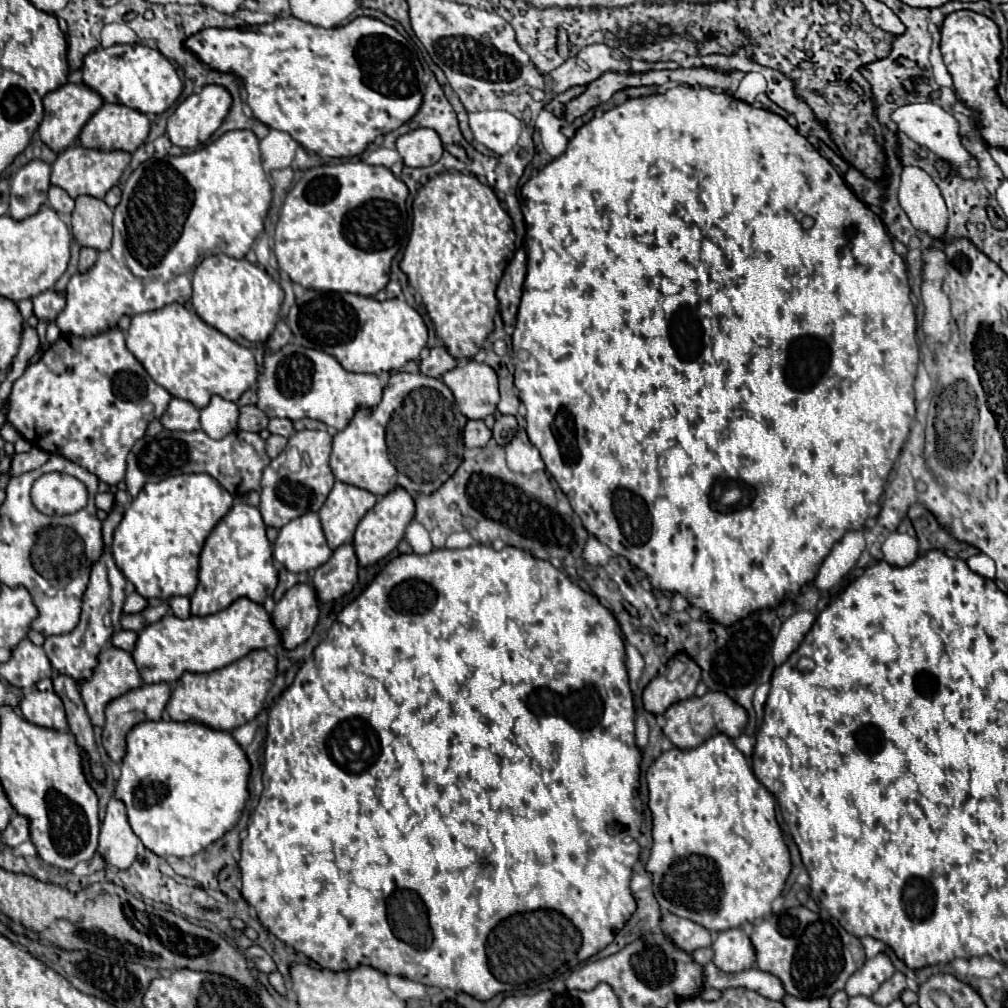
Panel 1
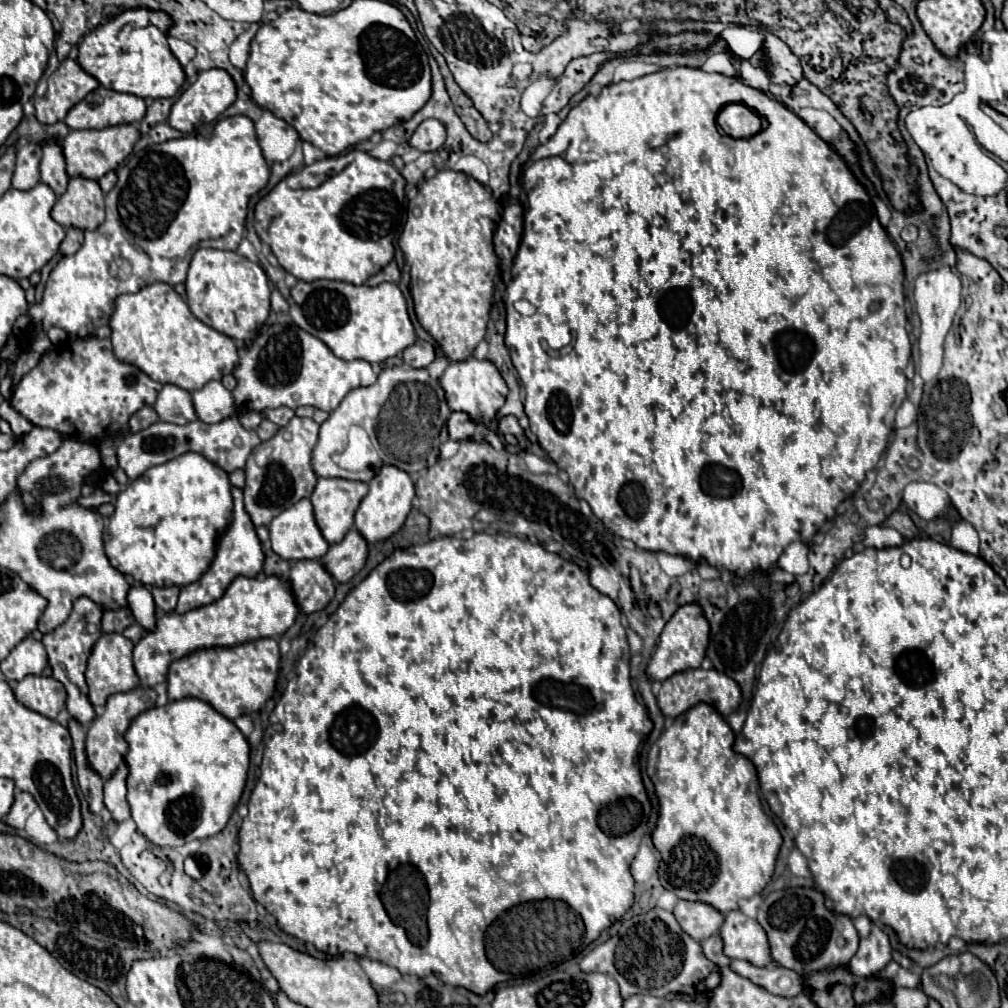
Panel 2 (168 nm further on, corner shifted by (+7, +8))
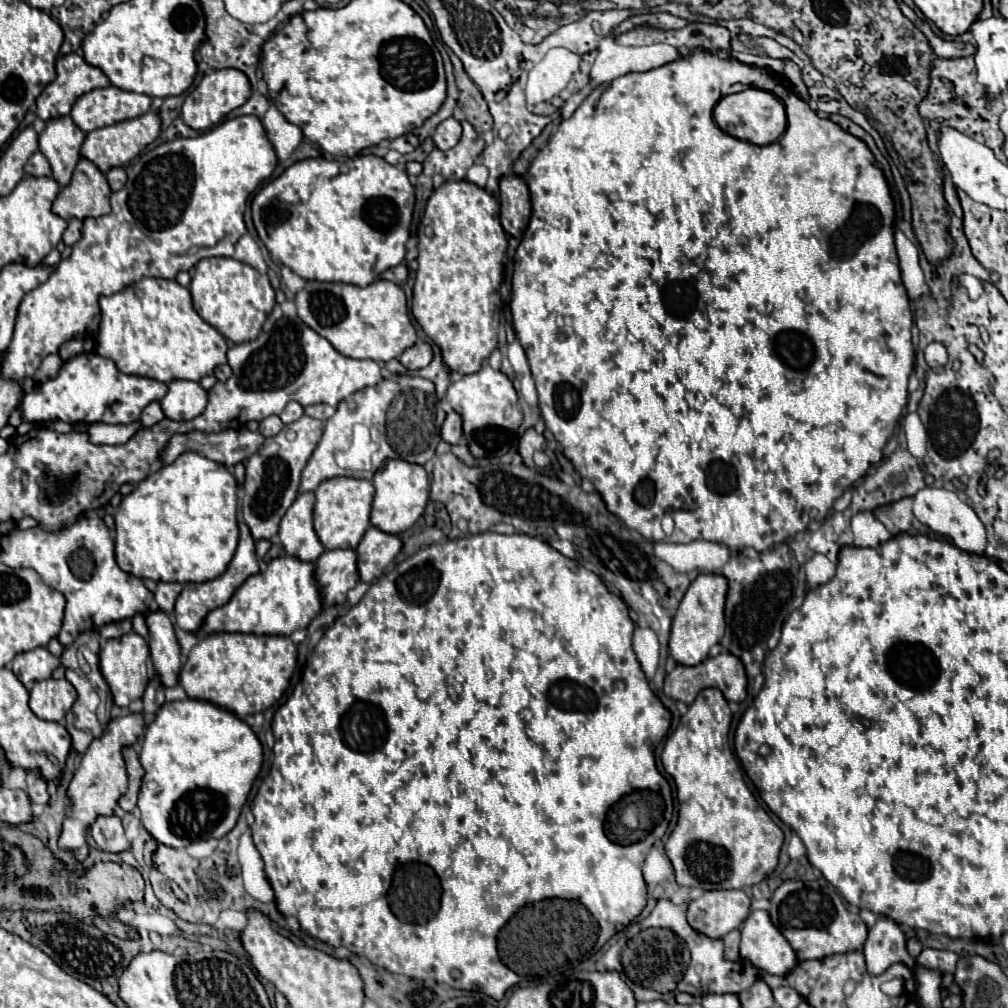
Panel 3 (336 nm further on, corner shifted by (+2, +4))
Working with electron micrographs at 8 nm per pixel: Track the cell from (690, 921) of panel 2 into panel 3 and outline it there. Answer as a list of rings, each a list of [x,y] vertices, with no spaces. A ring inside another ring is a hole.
[[[744,889],[706,891],[688,907],[688,923],[708,937],[724,937],[738,929],[750,913],[752,897]]]

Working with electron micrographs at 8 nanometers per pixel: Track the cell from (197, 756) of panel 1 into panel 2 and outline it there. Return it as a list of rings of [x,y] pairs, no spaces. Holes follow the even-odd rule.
[[[199,699],[169,701],[163,707],[147,709],[135,717],[125,733],[125,741],[129,745],[125,755],[129,769],[127,801],[137,831],[143,837],[157,847],[179,847],[193,839],[217,835],[227,825],[237,801],[241,799],[249,769],[249,743],[233,721]]]

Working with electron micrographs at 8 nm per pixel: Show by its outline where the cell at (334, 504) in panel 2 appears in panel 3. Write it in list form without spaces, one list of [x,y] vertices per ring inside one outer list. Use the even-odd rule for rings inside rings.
[[[332,477],[318,485],[314,505],[314,531],[324,549],[354,549],[370,527],[370,509],[374,499],[374,485],[368,479]]]

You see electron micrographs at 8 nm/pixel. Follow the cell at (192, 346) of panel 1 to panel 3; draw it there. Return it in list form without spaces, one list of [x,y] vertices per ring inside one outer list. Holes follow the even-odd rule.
[[[142,277],[140,281],[124,287],[114,295],[100,295],[100,329],[96,339],[96,353],[108,357],[126,375],[142,375],[170,383],[174,379],[200,381],[204,375],[212,375],[216,365],[226,363],[226,339],[208,325],[192,307],[190,291],[170,279]]]

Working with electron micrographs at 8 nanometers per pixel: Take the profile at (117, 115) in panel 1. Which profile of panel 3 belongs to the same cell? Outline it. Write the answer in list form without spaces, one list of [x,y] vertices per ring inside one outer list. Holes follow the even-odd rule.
[[[110,85],[102,89],[92,89],[90,93],[78,97],[76,103],[72,105],[70,117],[84,133],[90,133],[98,127],[140,117],[150,107],[152,99],[148,95],[122,91]]]

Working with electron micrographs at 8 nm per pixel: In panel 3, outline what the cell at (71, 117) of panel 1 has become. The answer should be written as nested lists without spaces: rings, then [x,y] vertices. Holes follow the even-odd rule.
[[[78,53],[62,55],[56,61],[56,79],[36,99],[36,115],[44,121],[68,115],[80,95],[108,85],[108,77],[98,67],[86,63]]]

